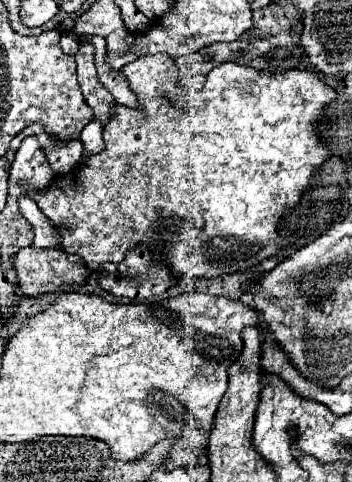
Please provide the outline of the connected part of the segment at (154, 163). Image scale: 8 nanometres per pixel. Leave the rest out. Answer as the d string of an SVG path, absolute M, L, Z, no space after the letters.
M167 54L143 56L131 64L125 64L121 68L121 74L129 82L129 88L135 92L139 106L137 108L127 108L123 104L111 106L109 122L103 128L103 140L105 140L103 152L91 154L89 162L79 164L75 172L71 172L69 176L55 176L53 182L45 190L27 190L27 194L37 202L43 214L57 228L61 236L59 246L65 252L81 256L87 268L99 270L103 262L123 262L129 250L151 244L153 260L165 262L175 278L179 278L179 274L193 276L193 278L215 278L221 274L245 272L253 268L255 264L259 264L261 260L273 256L279 248L283 248L289 242L289 238L285 234L279 234L277 226L283 214L299 202L301 192L309 186L309 178L315 172L315 168L321 166L321 162L329 156L329 150L319 142L317 120L323 114L323 106L329 104L331 98L335 98L335 90L327 86L323 80L319 80L315 72L309 72L309 70L287 70L283 74L263 74L257 68L247 68L235 62L223 62L207 74L203 90L195 92L195 96L187 96L187 92L179 88L179 72L175 72L175 60Z

